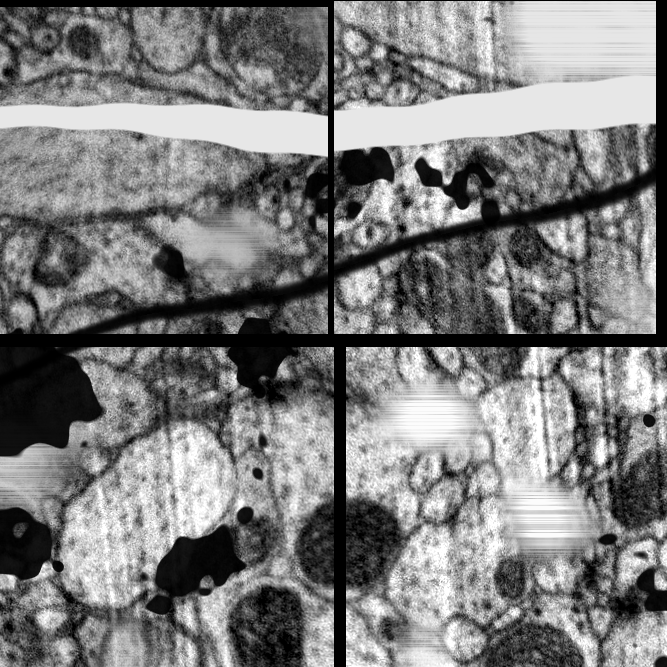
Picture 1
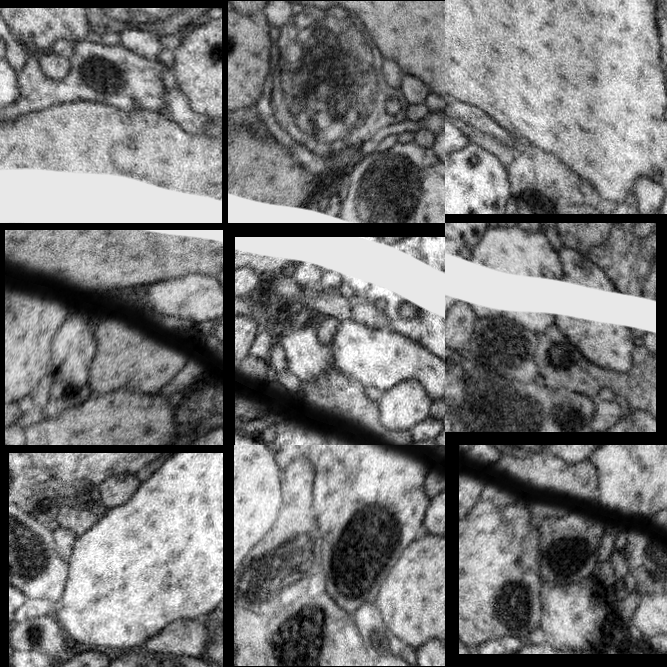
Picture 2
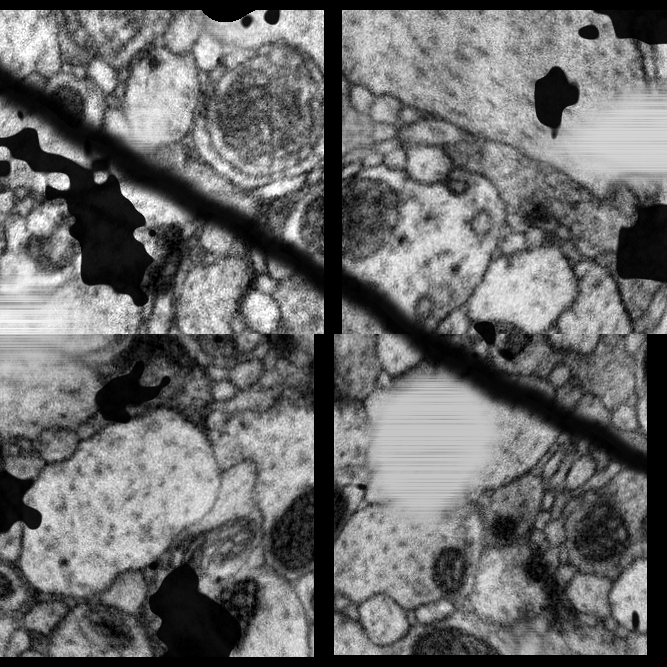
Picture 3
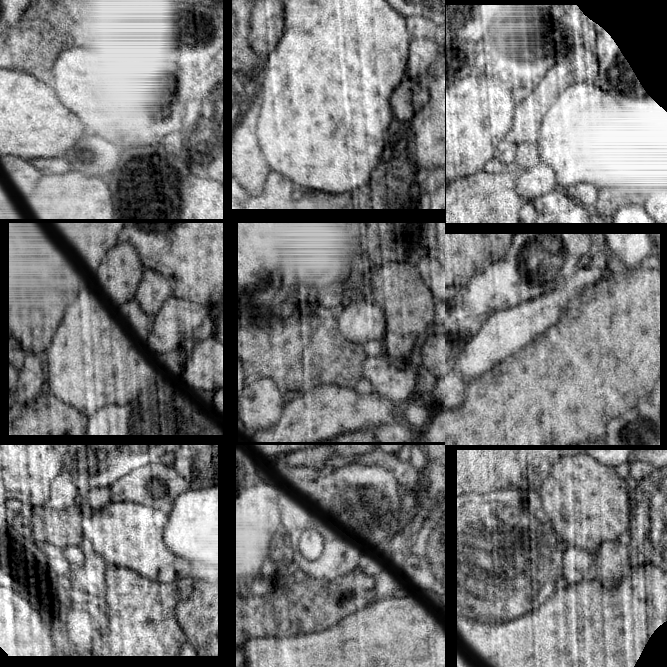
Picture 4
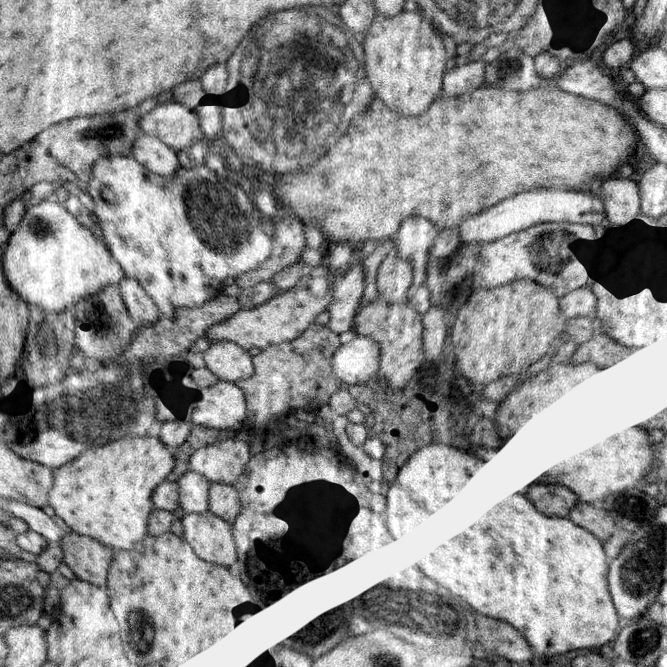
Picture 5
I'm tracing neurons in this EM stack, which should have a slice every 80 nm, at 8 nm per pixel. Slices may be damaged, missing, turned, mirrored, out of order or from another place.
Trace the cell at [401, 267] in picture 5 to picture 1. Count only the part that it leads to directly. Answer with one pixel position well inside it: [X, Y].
[217, 274]

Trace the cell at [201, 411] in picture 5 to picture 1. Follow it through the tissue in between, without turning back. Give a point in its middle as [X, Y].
[424, 378]

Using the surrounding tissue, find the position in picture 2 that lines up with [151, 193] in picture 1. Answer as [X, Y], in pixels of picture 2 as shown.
[182, 261]

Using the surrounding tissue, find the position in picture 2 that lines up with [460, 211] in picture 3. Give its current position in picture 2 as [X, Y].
[471, 185]

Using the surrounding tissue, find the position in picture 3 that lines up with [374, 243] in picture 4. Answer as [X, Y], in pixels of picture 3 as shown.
[181, 357]

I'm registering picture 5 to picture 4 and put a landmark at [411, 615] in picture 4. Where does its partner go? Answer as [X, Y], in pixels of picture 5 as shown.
[145, 75]

